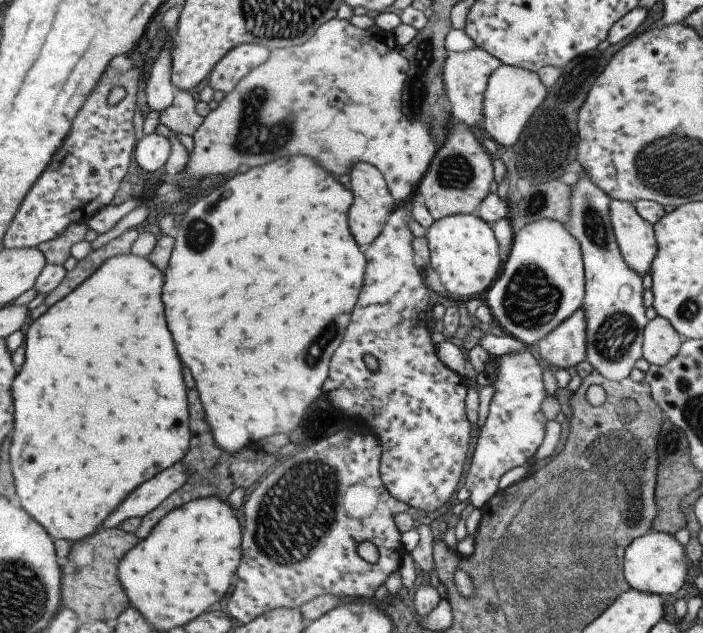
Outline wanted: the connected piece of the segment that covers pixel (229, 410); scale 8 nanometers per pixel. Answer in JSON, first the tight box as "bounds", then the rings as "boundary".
{"bounds":[162,156,366,453],"boundary":[[[293,156],[227,178],[219,188],[197,199],[183,214],[170,265],[165,272],[166,282],[162,299],[167,308],[167,322],[171,324],[171,332],[175,332],[175,342],[179,344],[179,354],[183,356],[183,364],[191,368],[197,380],[216,443],[222,449],[234,453],[249,447],[251,443],[258,443],[261,438],[279,432],[289,432],[291,436],[303,420],[307,406],[311,406],[323,394],[325,380],[329,378],[331,358],[345,338],[366,278],[366,254],[361,252],[361,246],[349,228],[349,210],[354,207],[354,192],[351,189],[347,190],[335,174],[319,166],[309,156]]]}

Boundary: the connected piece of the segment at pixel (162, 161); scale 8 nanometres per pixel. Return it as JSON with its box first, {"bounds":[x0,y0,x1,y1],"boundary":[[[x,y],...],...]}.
{"bounds":[136,134,172,172],"boundary":[[[161,134],[144,135],[136,148],[136,162],[147,172],[165,172],[165,166],[172,155],[170,138]]]}

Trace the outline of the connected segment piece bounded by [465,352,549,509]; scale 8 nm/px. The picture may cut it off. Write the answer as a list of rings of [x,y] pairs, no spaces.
[[[529,352],[505,355],[496,360],[496,380],[493,382],[496,393],[484,418],[486,423],[481,427],[465,477],[465,487],[470,492],[469,500],[479,509],[500,492],[499,478],[503,478],[503,474],[515,466],[527,467],[534,463],[549,422],[541,410],[543,400],[547,398],[547,390],[543,382],[545,372],[539,360]]]

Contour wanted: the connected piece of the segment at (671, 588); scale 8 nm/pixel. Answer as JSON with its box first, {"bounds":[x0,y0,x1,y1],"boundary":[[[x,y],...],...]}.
{"bounds":[624,531,687,597],"boundary":[[[649,531],[646,535],[635,539],[627,547],[625,559],[624,571],[628,584],[638,591],[669,597],[669,594],[675,594],[681,588],[681,584],[685,582],[687,564],[685,564],[684,547],[671,533]]]}

